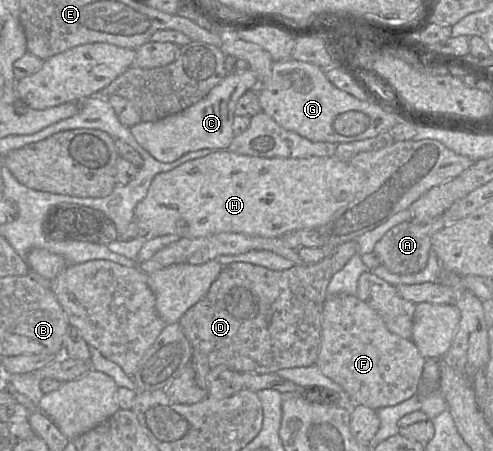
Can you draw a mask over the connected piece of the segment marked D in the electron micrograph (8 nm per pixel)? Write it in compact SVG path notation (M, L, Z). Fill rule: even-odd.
M349 241L326 250L326 256L317 263L293 265L281 271L248 262L223 266L208 293L179 320L181 330L192 347L193 356L195 353L204 355L211 368L224 365L237 372L252 374L314 365L321 343L322 312L327 299L327 287L334 274L355 254L358 254L357 243Z

